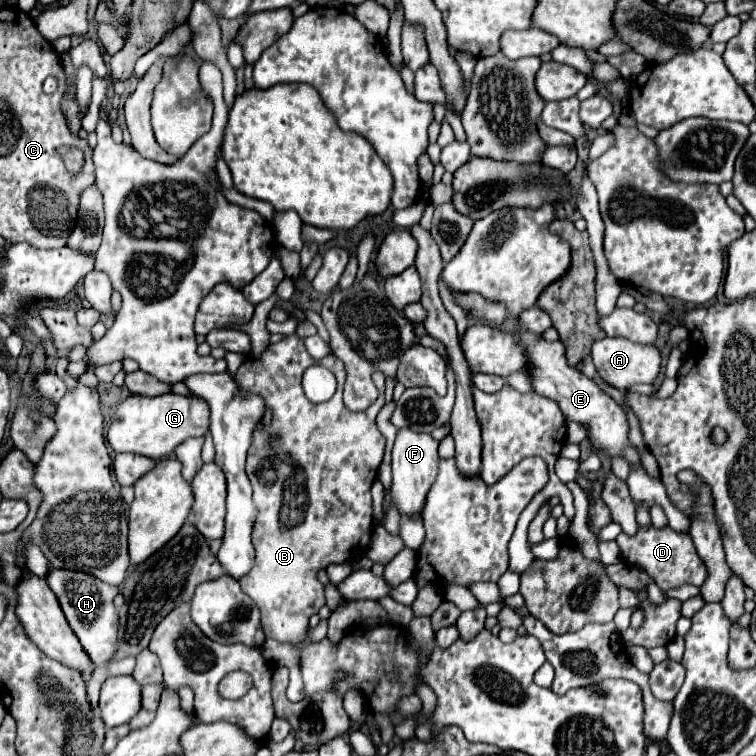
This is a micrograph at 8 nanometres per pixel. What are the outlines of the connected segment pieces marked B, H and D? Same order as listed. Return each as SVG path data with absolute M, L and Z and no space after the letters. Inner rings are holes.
M293 334L293 336L285 336L281 342L269 346L259 358L247 358L237 374L235 374L235 382L239 386L239 390L245 394L259 394L263 400L265 400L265 408L271 410L271 424L265 426L263 422L259 422L253 430L253 442L249 446L249 452L247 452L247 478L251 480L251 486L253 486L253 504L257 508L257 518L253 522L253 546L255 546L255 554L257 554L257 560L255 560L255 566L251 568L251 572L247 576L243 576L241 580L241 588L247 596L253 598L253 602L257 604L257 608L261 610L261 626L265 630L265 636L267 638L273 638L277 642L289 642L289 644L299 644L303 642L305 634L307 634L307 628L309 628L309 618L313 614L317 614L321 610L321 606L325 604L325 586L321 586L321 582L317 582L317 572L327 568L329 564L339 564L339 562L353 562L357 558L361 558L367 550L367 544L369 544L369 538L371 538L371 530L373 530L373 510L371 510L371 484L375 482L375 476L377 476L377 468L383 460L383 454L385 454L385 436L377 430L377 424L375 424L375 418L379 414L379 410L383 408L385 404L385 396L383 396L383 384L385 384L385 376L383 372L373 372L373 380L375 380L375 386L379 390L379 396L377 400L367 408L367 410L361 410L361 412L353 412L349 408L345 408L343 404L343 384L345 384L345 366L343 362L337 358L337 356L329 356L329 358L323 358L323 360L315 360L309 356L307 348L305 348L305 342ZM311 364L321 364L325 368L329 368L335 378L337 378L337 392L333 394L331 400L327 402L321 402L321 404L313 404L305 398L303 394L303 388L301 388L301 376L303 372L311 366Z
M55 570L47 574L47 584L55 592L63 614L79 638L85 654L91 658L93 666L107 664L115 652L117 652L117 610L113 606L113 598L119 592L119 588L111 584L103 584L101 580L95 580L95 576L87 576L83 572L71 572L71 570Z
M653 526L645 528L645 530L639 528L639 532L635 536L619 534L617 544L621 548L621 558L627 564L633 564L635 568L641 568L643 572L647 572L661 590L671 590L681 584L701 586L703 580L707 578L705 564L703 564L703 560L699 560L699 554L695 552L691 536L675 532L669 526L663 530L657 530Z

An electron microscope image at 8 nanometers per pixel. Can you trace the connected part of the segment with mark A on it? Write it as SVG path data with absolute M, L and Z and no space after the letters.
M603 338L597 340L591 348L591 358L597 368L597 374L613 388L617 390L627 390L635 384L651 384L661 370L661 354L655 346L647 344L637 344L627 338Z

